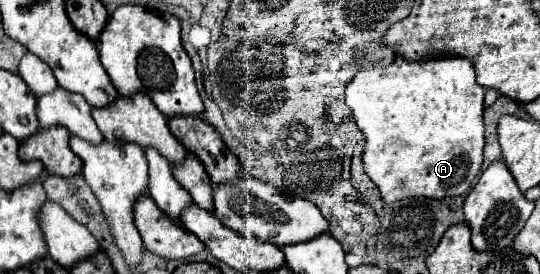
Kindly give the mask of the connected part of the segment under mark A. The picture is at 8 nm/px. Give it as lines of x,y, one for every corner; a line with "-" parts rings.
396,57
392,65
366,65
346,87
346,105
352,109
356,125
364,133
366,145
362,167
378,185
386,203
408,197
444,199
464,195
482,165
484,149
484,89
474,79
474,67
468,59
446,57
430,61
406,61

